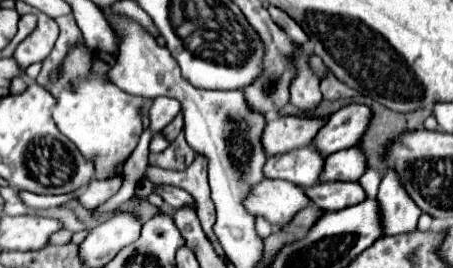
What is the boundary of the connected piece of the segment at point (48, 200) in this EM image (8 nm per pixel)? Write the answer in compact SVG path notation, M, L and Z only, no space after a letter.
M17 191L17 195L31 209L59 207L59 205L65 205L67 201L77 197L77 193L67 193L67 195L37 195L37 193L27 193L27 191Z

